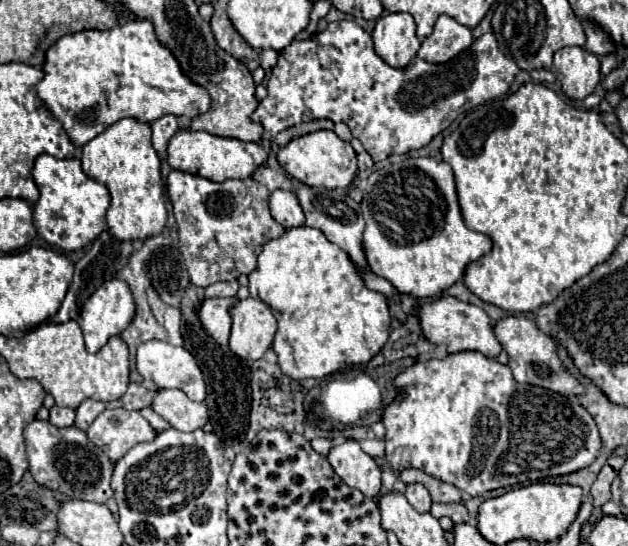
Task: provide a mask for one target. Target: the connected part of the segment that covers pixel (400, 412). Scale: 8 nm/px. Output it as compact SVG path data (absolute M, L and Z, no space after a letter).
M461 351L461 353L453 353L445 359L429 359L429 361L419 361L413 367L405 369L401 375L397 375L397 379L393 381L395 387L405 387L407 397L393 401L385 411L383 411L383 425L387 429L385 435L385 459L387 463L397 469L421 469L445 483L451 483L455 487L459 487L461 491L465 491L471 497L479 497L485 491L491 489L501 489L501 487L513 487L519 485L521 481L539 481L539 479L547 479L547 477L559 477L559 475L567 475L571 471L579 471L583 467L589 467L597 455L599 455L599 447L601 447L601 439L599 439L599 431L595 427L595 421L591 419L591 415L581 407L581 403L577 403L575 399L567 399L559 393L547 391L543 387L535 387L535 385L521 385L513 379L511 369L507 365L501 365L497 359L487 359L477 351Z

